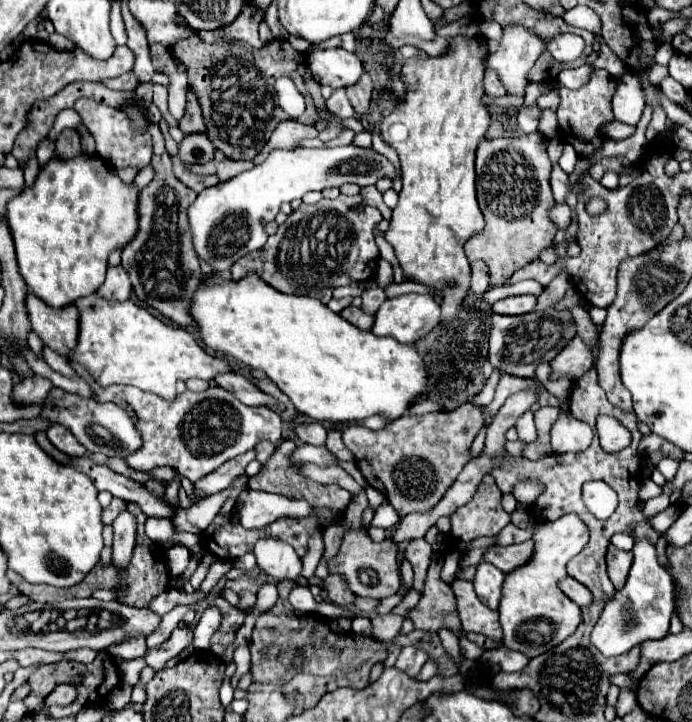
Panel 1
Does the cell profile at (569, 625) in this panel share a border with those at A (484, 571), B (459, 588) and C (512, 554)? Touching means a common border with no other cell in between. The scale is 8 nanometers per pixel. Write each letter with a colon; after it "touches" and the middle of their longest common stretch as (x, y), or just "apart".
A: touches (500, 592)
B: touches (500, 625)
C: touches (527, 562)

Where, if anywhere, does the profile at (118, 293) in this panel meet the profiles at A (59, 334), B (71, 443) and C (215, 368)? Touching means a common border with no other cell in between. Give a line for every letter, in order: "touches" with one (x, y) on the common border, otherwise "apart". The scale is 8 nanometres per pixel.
A: apart
B: apart
C: touches (112, 300)

